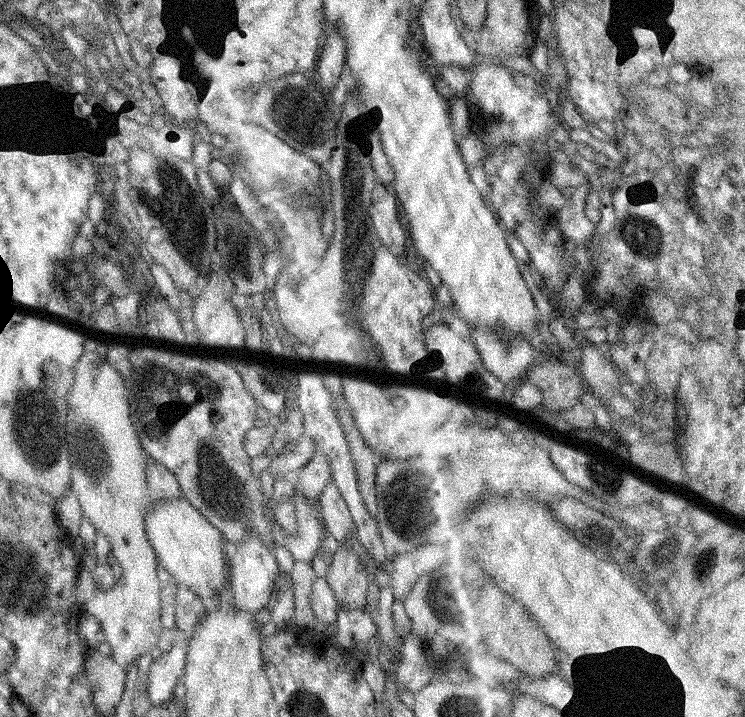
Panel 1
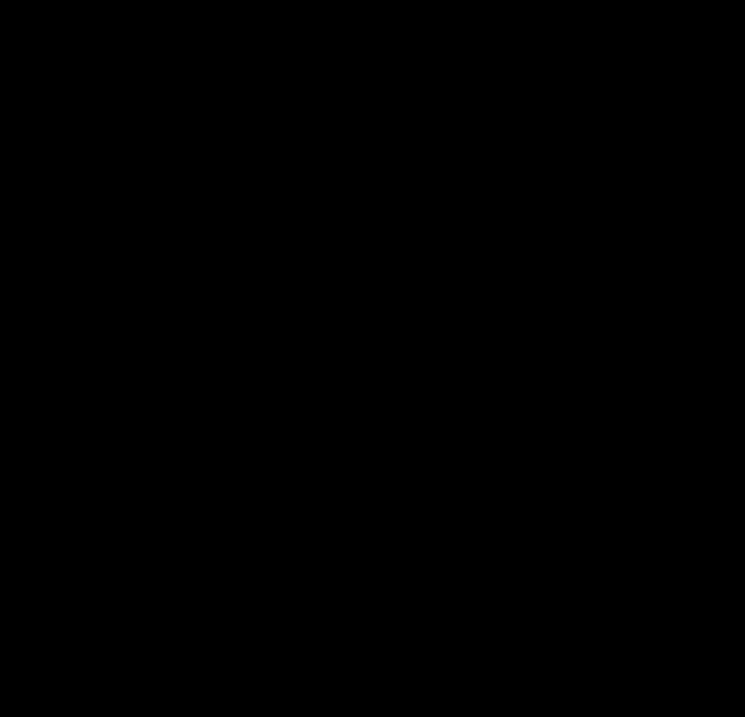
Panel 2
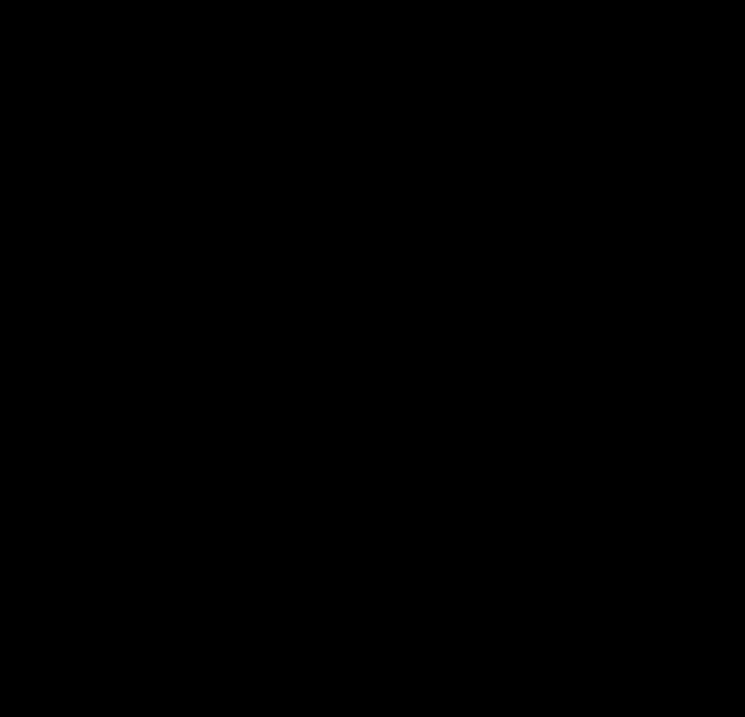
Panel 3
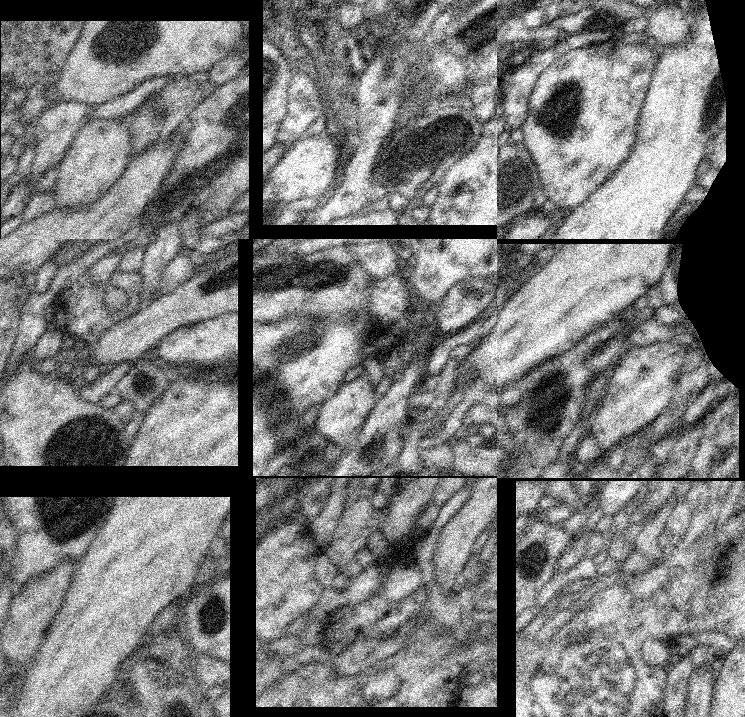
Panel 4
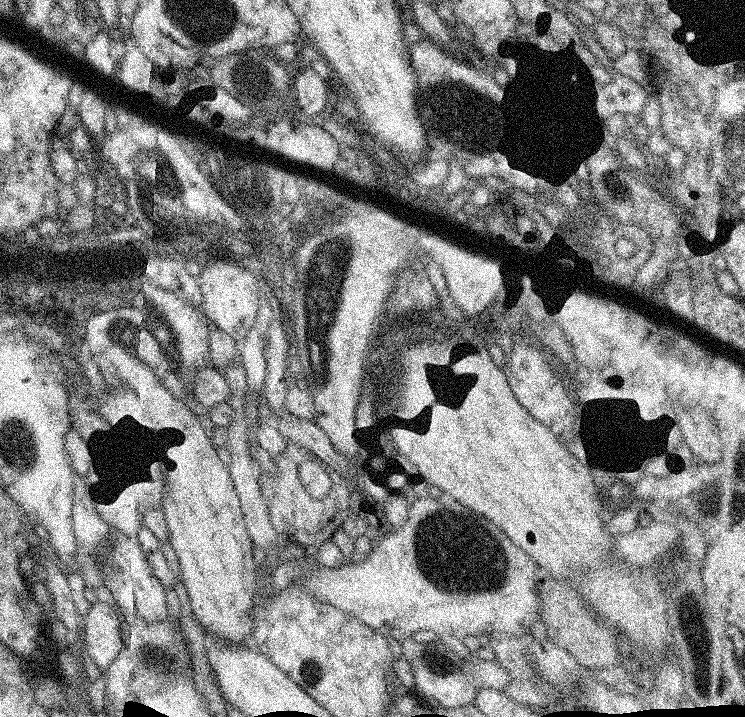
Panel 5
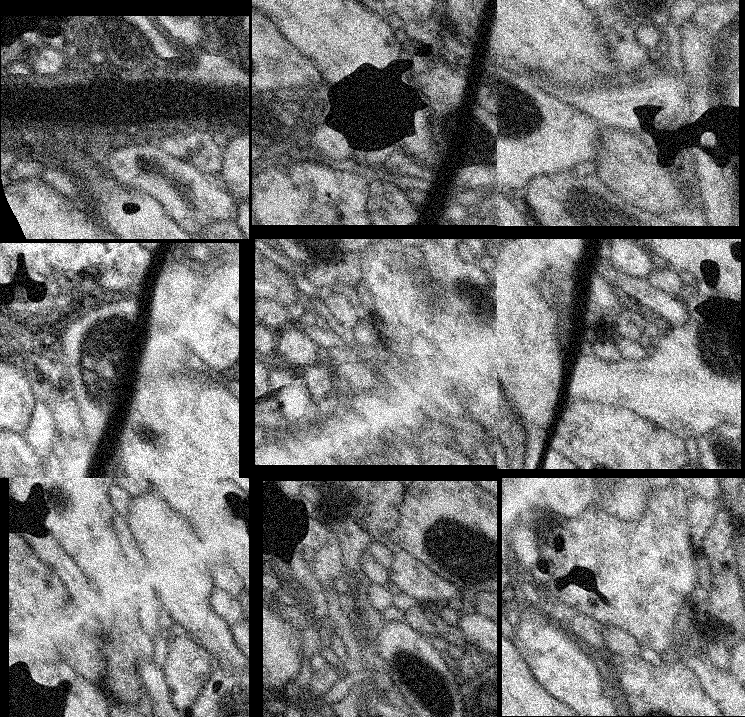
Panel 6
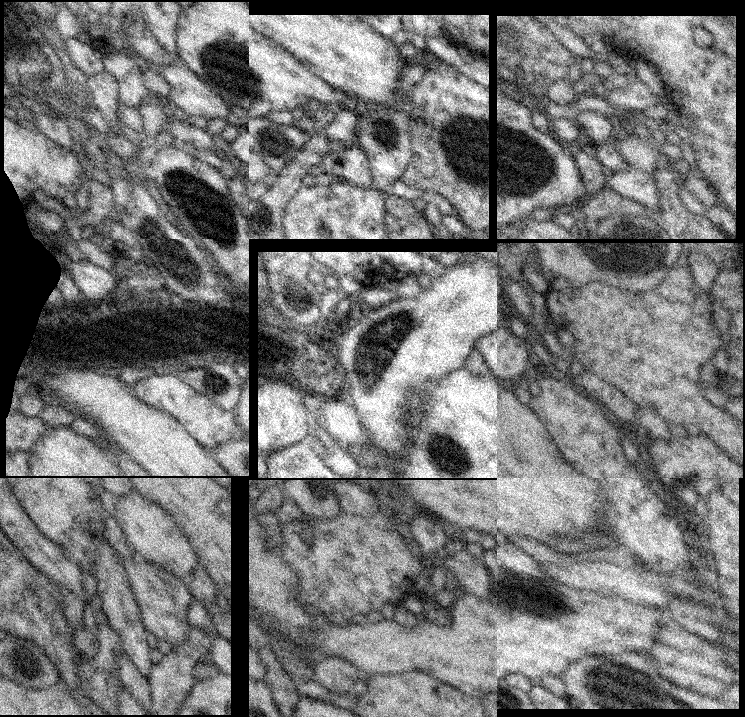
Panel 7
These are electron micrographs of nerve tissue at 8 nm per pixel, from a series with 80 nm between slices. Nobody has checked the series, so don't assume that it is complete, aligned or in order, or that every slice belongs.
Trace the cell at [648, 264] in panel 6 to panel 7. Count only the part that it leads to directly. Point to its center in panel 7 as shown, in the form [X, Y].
[430, 535]

